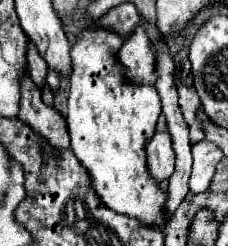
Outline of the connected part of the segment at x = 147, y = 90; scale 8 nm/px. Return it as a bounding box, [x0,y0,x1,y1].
[65,27,167,229]

